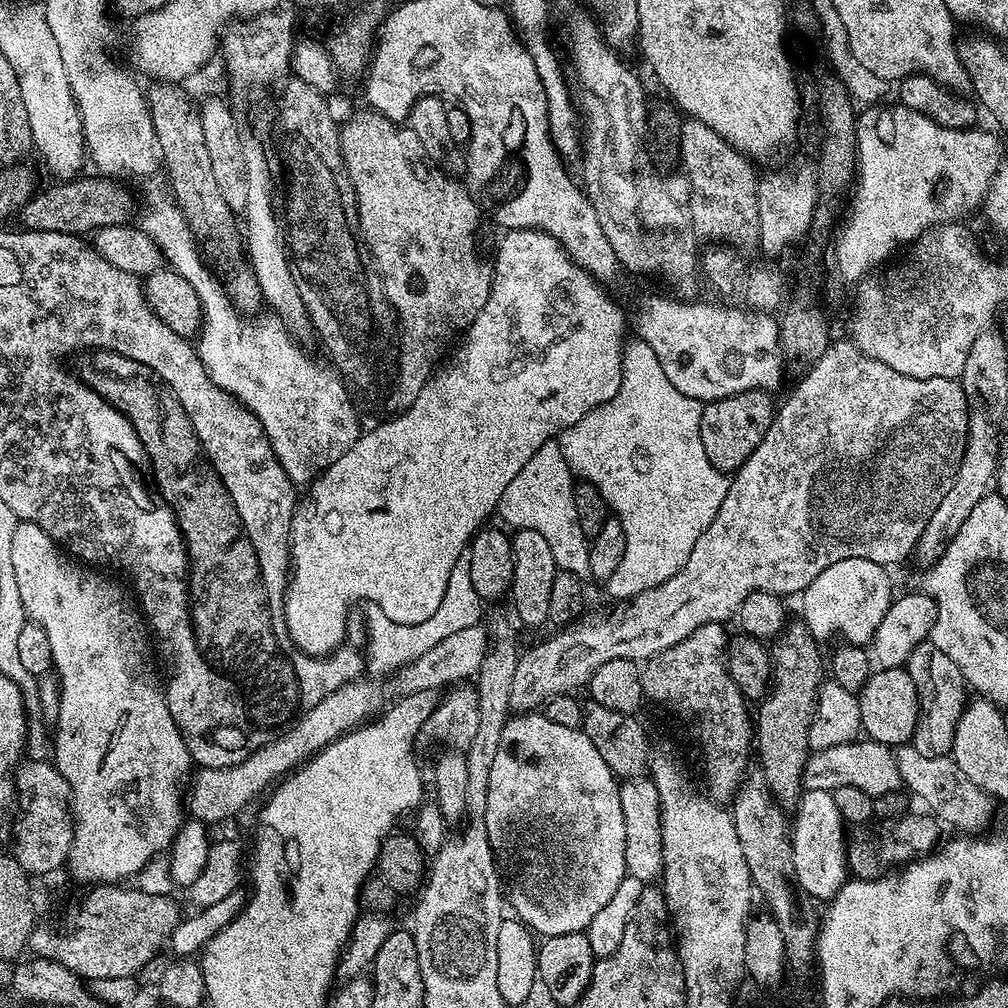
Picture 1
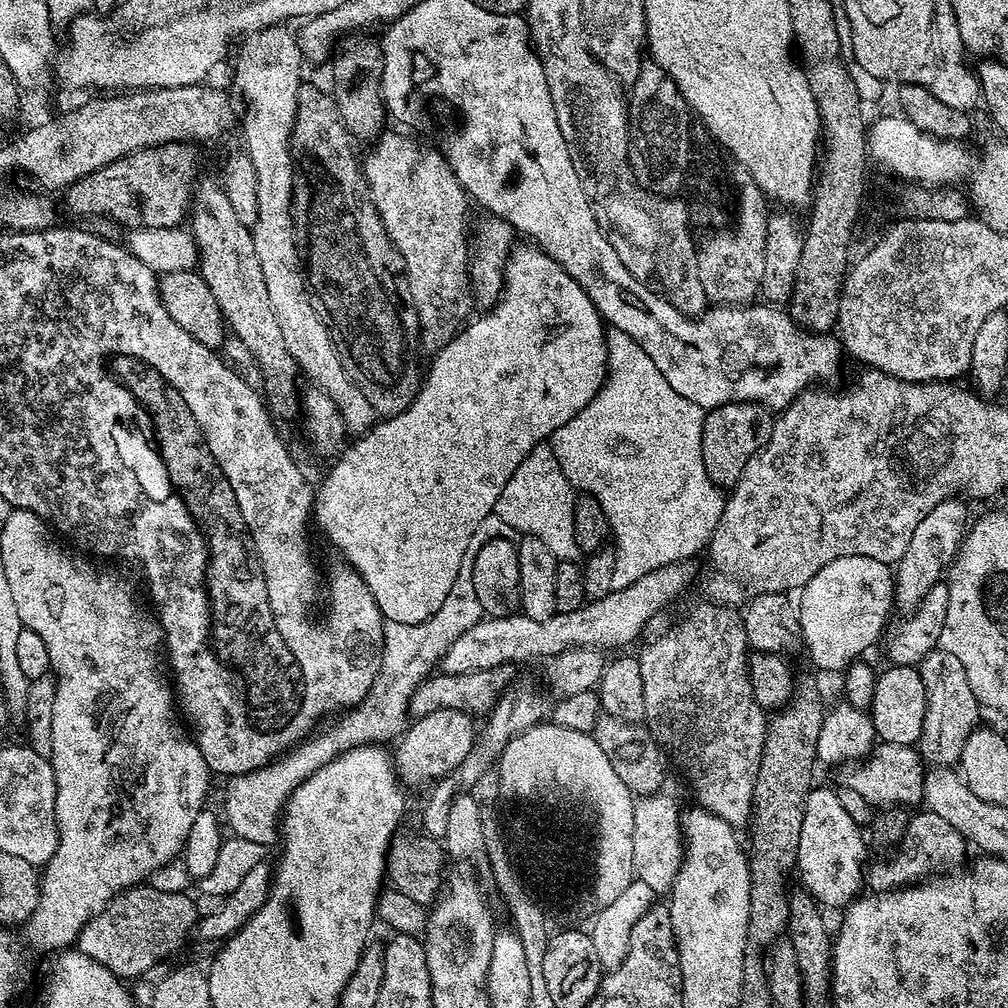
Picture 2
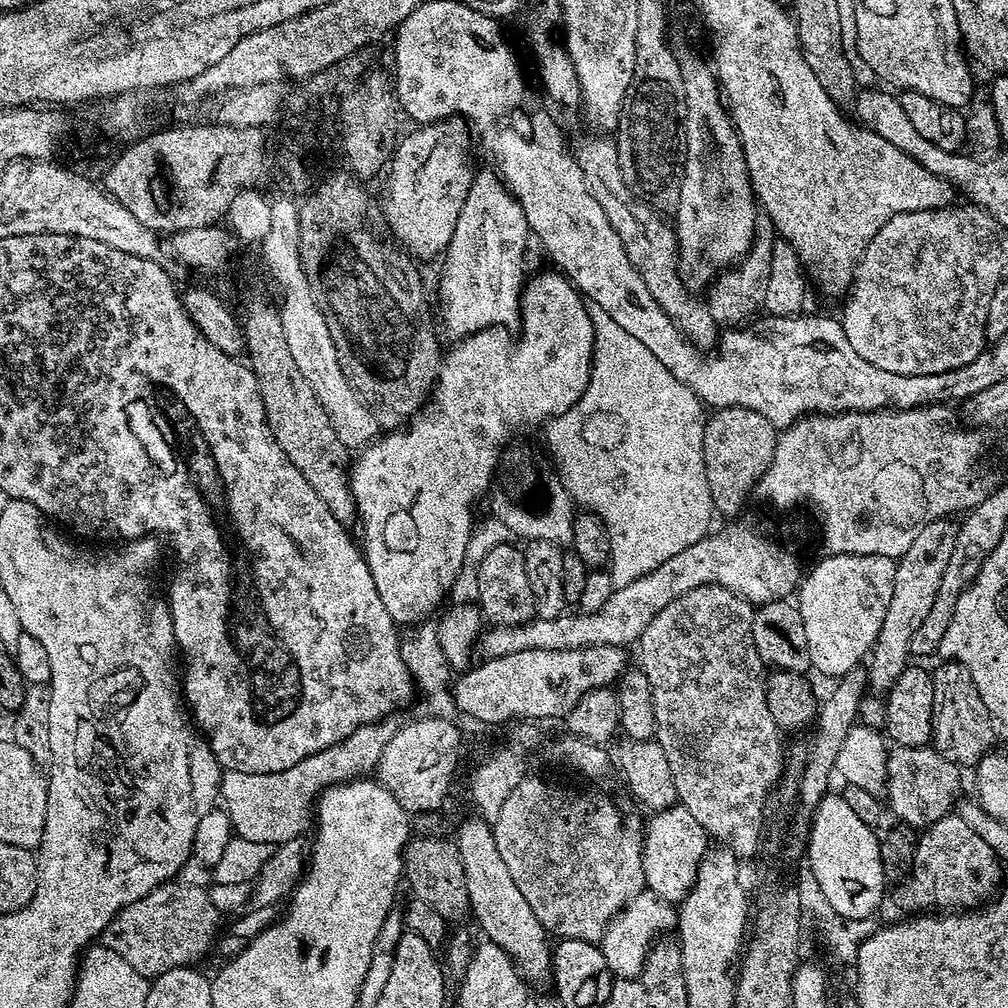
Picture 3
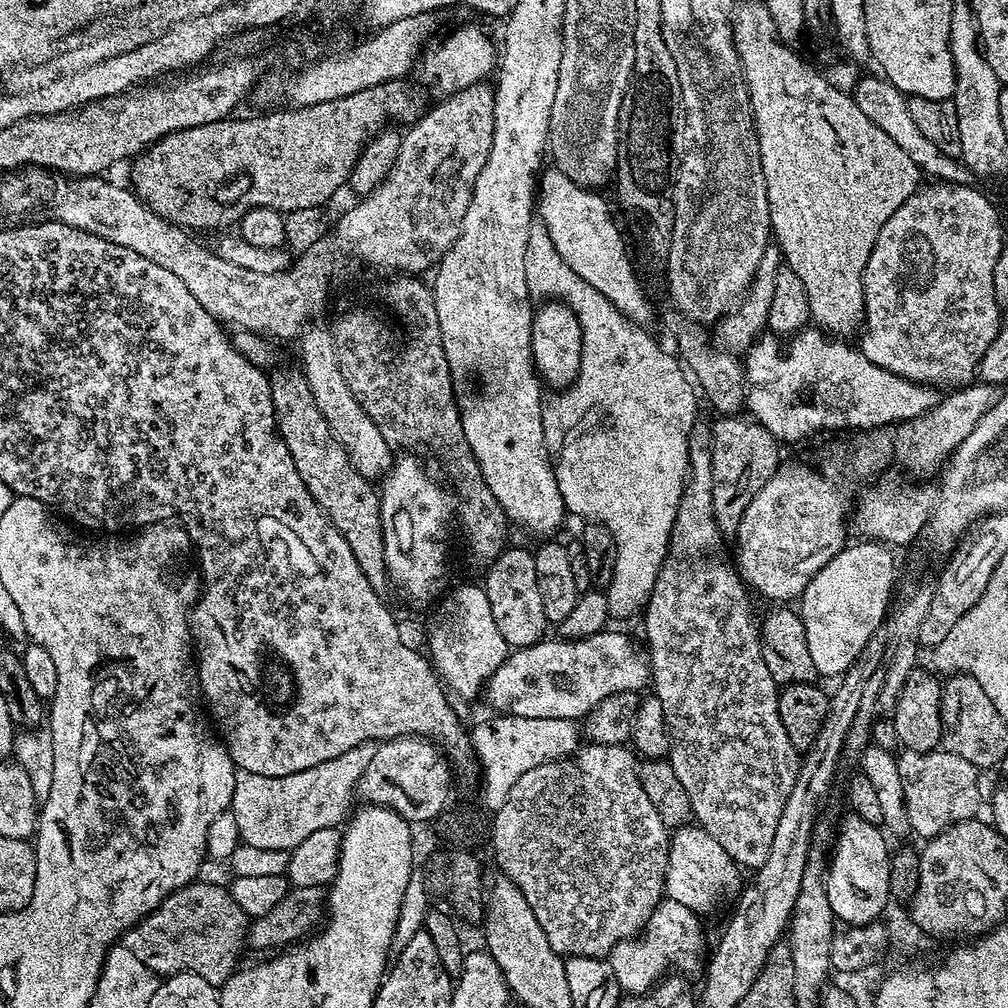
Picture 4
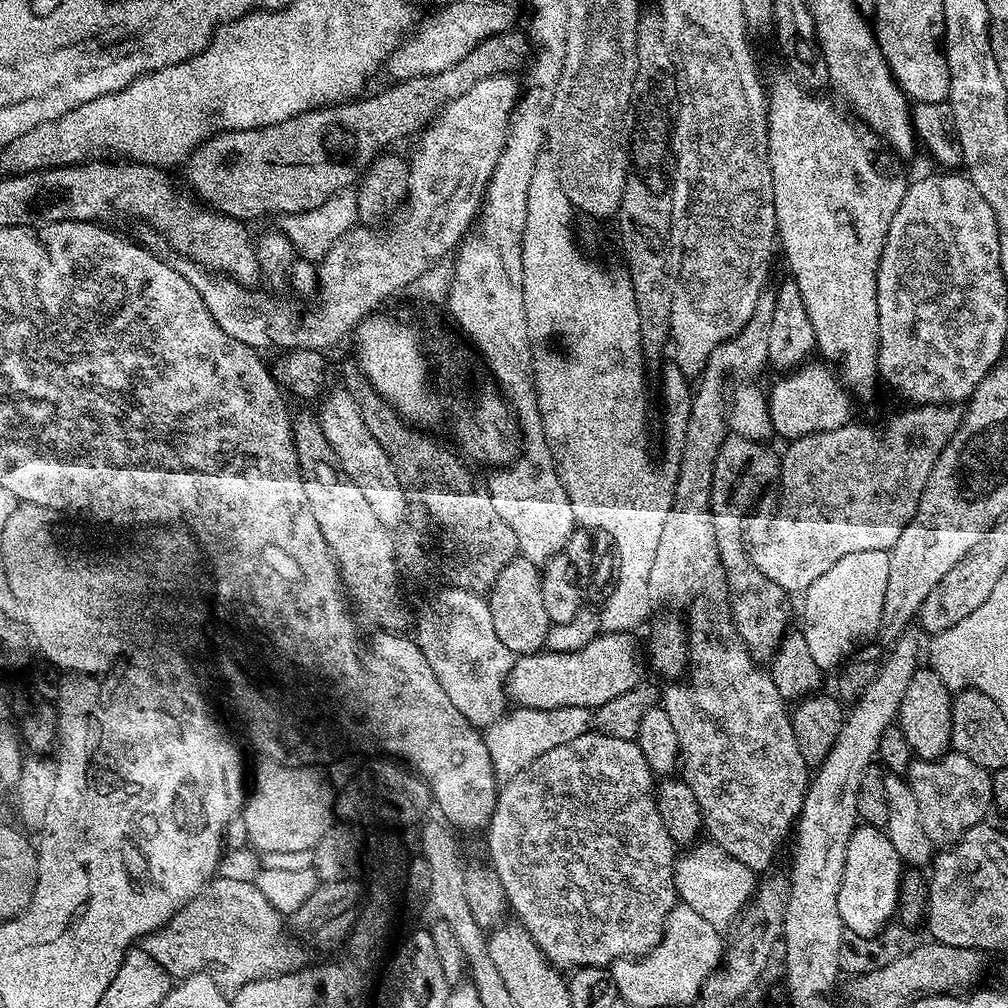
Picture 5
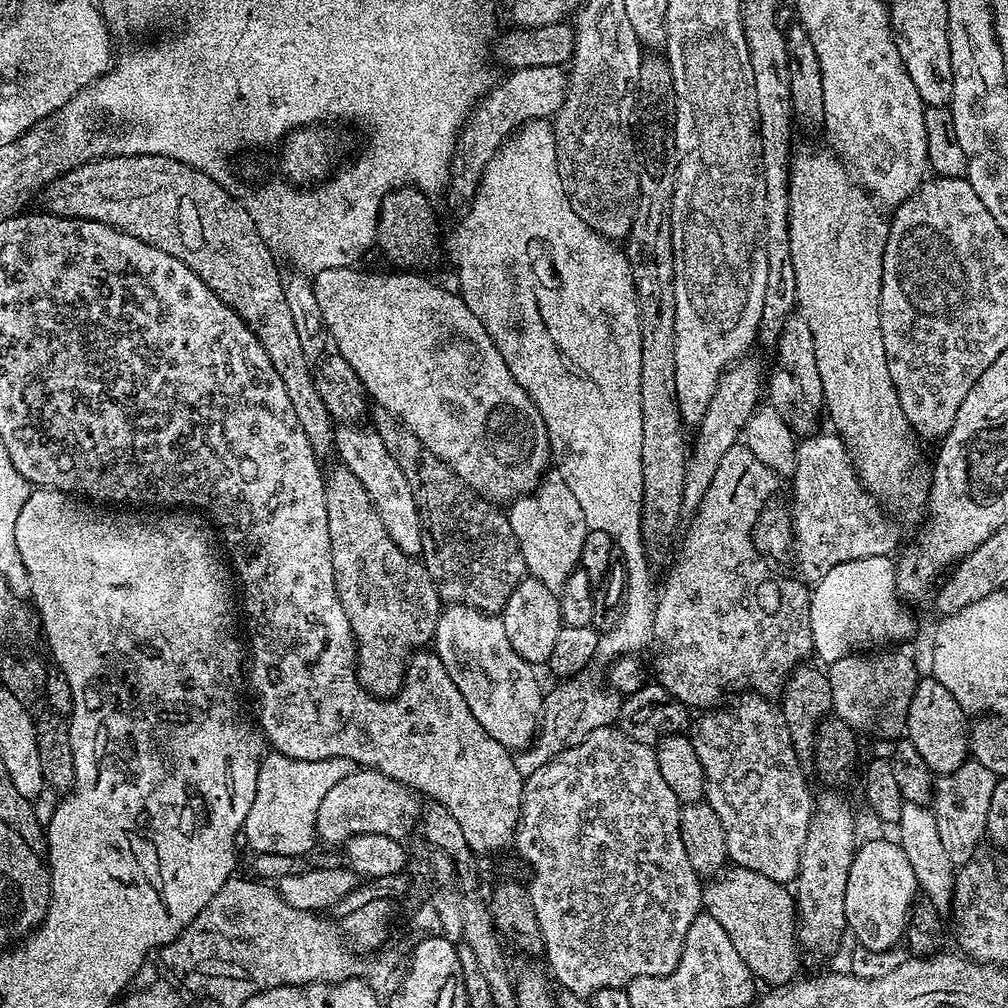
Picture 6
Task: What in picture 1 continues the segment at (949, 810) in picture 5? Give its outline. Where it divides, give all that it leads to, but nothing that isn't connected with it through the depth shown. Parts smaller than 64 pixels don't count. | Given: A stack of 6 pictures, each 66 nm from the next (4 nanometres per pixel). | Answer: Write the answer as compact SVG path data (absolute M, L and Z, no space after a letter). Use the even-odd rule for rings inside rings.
M857 738L851 744L839 744L813 751L804 767L802 784L807 790L830 793L838 786L858 786L858 790L866 790L866 794L873 798L901 791L902 788L893 749L887 744L879 744L867 738Z

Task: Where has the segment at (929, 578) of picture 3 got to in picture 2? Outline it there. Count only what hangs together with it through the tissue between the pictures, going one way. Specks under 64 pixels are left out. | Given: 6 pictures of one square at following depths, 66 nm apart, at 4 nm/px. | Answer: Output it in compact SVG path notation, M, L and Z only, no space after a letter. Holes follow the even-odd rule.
M963 499L944 500L918 526L910 537L910 546L906 546L906 554L894 565L894 608L897 613L911 614L924 601L926 594L935 584L945 579L946 573L964 543L965 535L970 527L968 508Z

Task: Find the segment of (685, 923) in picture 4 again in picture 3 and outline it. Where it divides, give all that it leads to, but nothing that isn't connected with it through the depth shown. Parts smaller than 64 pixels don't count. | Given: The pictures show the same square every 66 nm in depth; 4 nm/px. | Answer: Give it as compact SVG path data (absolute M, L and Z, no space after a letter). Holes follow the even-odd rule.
M647 890L639 892L629 904L625 904L613 916L606 926L603 938L598 942L602 954L606 958L606 966L612 971L613 977L621 980L631 980L639 976L648 961L648 950L654 941L667 928L675 929L678 924L678 912L668 901L663 900L658 894Z

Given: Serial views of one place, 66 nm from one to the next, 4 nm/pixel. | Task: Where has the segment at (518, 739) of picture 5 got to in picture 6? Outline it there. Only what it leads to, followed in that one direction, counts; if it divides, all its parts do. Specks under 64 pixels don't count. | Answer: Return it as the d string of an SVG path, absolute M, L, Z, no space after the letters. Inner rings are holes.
M582 674L578 677L561 681L550 694L545 695L544 704L538 721L538 733L533 746L521 751L516 756L516 765L521 775L532 774L536 769L547 762L554 754L558 754L568 747L572 747L590 732L598 727L611 725L621 709L622 698L619 693L608 694L599 682Z

